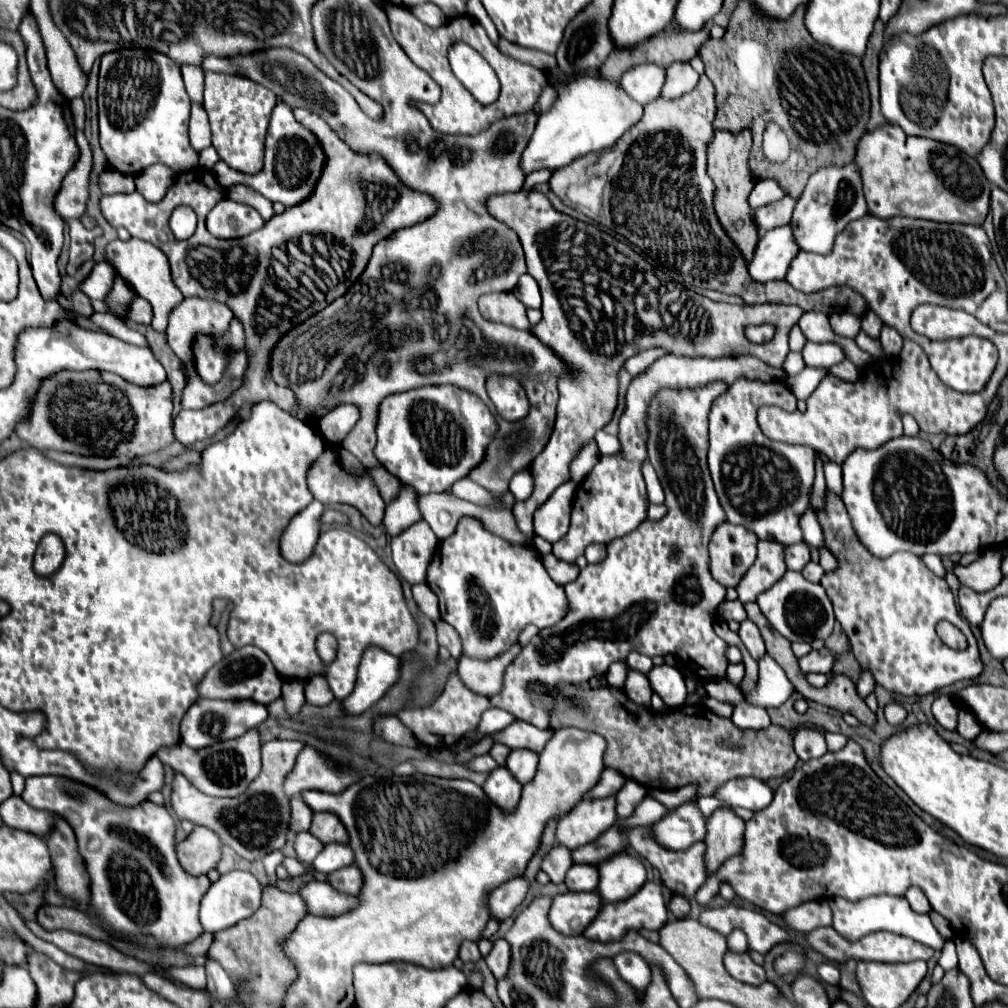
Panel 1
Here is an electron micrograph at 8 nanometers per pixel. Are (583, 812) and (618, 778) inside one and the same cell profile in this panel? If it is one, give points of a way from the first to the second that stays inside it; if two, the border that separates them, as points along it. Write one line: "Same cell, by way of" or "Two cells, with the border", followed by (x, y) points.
Two cells, with the border (583, 800), (594, 800), (615, 796)

